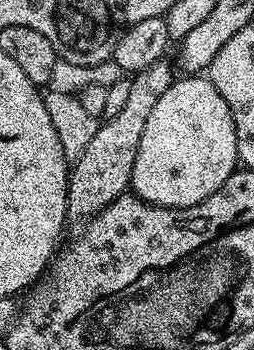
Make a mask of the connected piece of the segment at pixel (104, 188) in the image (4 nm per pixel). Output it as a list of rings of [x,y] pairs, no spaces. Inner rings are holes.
[[[164,59],[158,61],[157,63],[153,63],[153,67],[145,67],[145,71],[141,71],[140,73],[134,74],[130,78],[131,86],[129,87],[129,96],[125,98],[125,107],[121,111],[121,115],[117,115],[116,117],[106,118],[100,124],[99,130],[97,131],[97,135],[93,135],[92,141],[89,142],[89,147],[85,147],[85,151],[81,151],[81,155],[77,158],[77,160],[70,166],[68,175],[67,175],[67,215],[68,218],[74,219],[75,217],[79,220],[79,223],[86,222],[88,219],[95,216],[96,213],[100,213],[102,209],[107,207],[109,203],[113,203],[113,199],[117,199],[118,197],[123,196],[124,193],[128,192],[131,176],[133,175],[133,163],[137,163],[137,147],[141,147],[141,131],[145,131],[145,123],[149,120],[149,114],[152,113],[153,107],[157,104],[157,99],[161,99],[161,95],[165,95],[165,91],[169,91],[169,87],[177,80],[176,70],[173,68],[171,70],[171,65],[169,63],[170,60]]]

